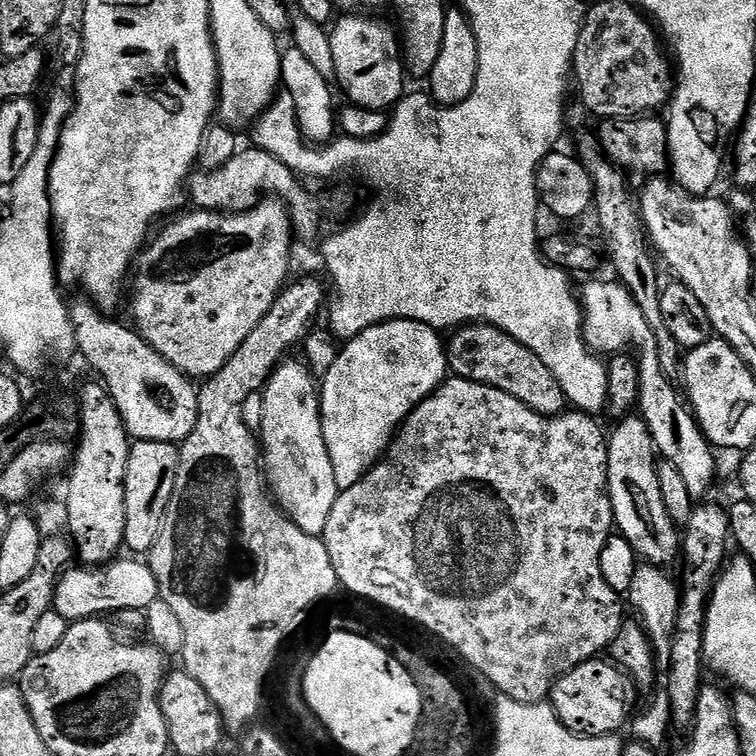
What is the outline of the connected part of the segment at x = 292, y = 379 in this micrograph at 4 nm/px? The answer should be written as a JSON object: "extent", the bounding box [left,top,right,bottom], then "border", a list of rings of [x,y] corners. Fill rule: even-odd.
{"extent":[258,359,340,537],"border":[[[285,359],[263,388],[262,426],[258,436],[269,491],[281,511],[306,534],[321,537],[340,489],[322,434],[319,391],[313,373],[299,359]]]}

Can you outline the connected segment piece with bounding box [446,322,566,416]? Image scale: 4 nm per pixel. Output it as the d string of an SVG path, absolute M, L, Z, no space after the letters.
M473 322L455 329L451 336L452 341L447 341L446 351L452 376L494 386L543 416L559 416L565 411L564 391L562 386L558 386L558 378L550 374L550 369L543 364L542 358L538 358L538 354L526 350L526 346L510 338L510 334L489 324Z

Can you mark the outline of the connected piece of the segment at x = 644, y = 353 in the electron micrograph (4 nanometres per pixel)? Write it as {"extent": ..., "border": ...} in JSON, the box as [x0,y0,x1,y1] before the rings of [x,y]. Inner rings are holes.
{"extent":[578,278,717,501],"border":[[[600,278],[589,279],[592,281],[585,286],[584,293],[581,291],[578,296],[584,314],[584,342],[597,354],[622,352],[631,349],[631,344],[636,347],[634,355],[640,365],[639,415],[650,430],[659,459],[670,462],[670,466],[678,469],[693,501],[703,501],[716,480],[717,453],[705,438],[685,397],[678,388],[676,393],[673,381],[662,370],[658,362],[656,336],[650,326],[646,326],[646,318],[642,318],[642,310],[638,310],[632,295],[619,282],[611,284],[608,280],[596,279]]]}

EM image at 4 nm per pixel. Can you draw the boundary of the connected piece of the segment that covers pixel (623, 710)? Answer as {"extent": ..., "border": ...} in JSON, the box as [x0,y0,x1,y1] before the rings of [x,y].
{"extent":[550,659,638,736],"border":[[[611,659],[587,660],[570,670],[552,687],[550,703],[556,717],[579,736],[611,736],[629,723],[638,689],[632,677]]]}

